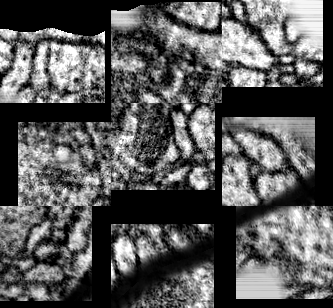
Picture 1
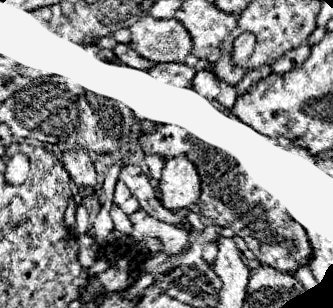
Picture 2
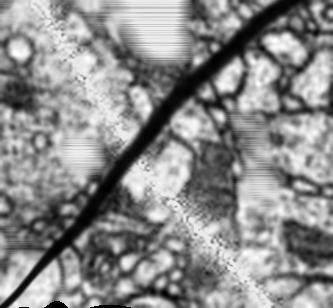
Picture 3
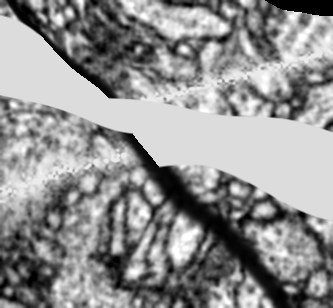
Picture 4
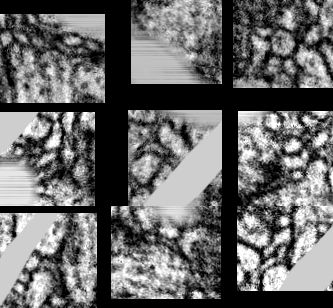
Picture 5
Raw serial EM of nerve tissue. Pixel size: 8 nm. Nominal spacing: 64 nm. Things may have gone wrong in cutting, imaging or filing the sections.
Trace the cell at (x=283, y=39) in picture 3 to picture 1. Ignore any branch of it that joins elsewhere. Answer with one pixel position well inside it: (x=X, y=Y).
(x=267, y=154)

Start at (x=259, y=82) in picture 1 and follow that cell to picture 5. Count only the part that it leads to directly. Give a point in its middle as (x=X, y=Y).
(x=146, y=167)

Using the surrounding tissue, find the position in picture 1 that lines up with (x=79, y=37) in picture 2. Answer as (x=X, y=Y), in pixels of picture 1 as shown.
(x=154, y=85)

